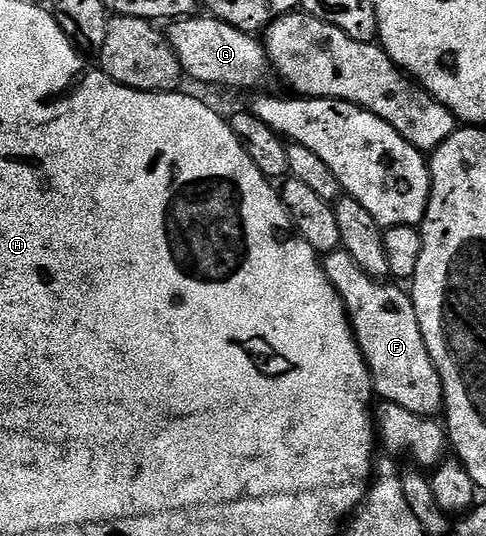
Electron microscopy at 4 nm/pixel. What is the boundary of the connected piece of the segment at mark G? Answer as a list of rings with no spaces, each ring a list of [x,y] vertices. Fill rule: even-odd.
[[[183,17],[169,24],[168,38],[187,80],[219,83],[222,87],[258,87],[268,75],[266,48],[261,38],[241,31],[222,19]]]

